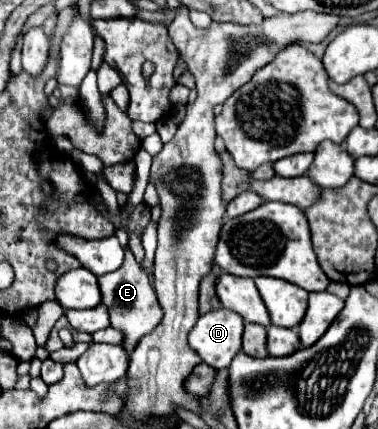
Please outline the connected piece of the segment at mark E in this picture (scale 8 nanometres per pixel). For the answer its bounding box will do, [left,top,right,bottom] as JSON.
[99,248,163,352]

